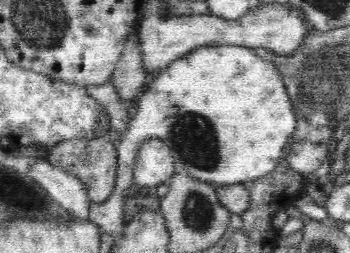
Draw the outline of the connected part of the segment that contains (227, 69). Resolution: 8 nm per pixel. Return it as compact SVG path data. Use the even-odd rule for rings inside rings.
M218 46L217 48L196 49L192 53L186 54L185 57L177 58L176 61L171 62L166 67L166 70L161 70L156 78L149 80L146 89L139 95L134 110L132 110L125 135L123 139L116 142L117 171L113 191L103 203L90 202L88 220L96 226L99 226L102 232L106 232L106 234L110 234L110 236L113 237L119 228L123 227L122 224L126 222L125 217L127 216L127 212L124 212L124 198L126 198L127 192L135 189L132 177L135 166L135 155L138 152L139 145L149 138L160 138L162 142L166 143L166 146L169 146L169 149L172 150L171 155L173 156L174 162L176 162L176 164L182 164L182 172L184 174L197 178L199 181L211 183L214 186L237 185L238 183L246 182L246 180L254 180L262 176L267 176L276 168L276 164L278 164L278 160L280 160L280 156L282 156L284 144L288 142L288 136L292 137L294 130L296 130L297 118L295 112L292 112L295 107L296 104L293 100L290 100L290 96L288 96L286 90L284 90L282 76L280 76L280 72L276 70L276 66L268 60L263 59L261 56L256 55L252 49L242 46Z

